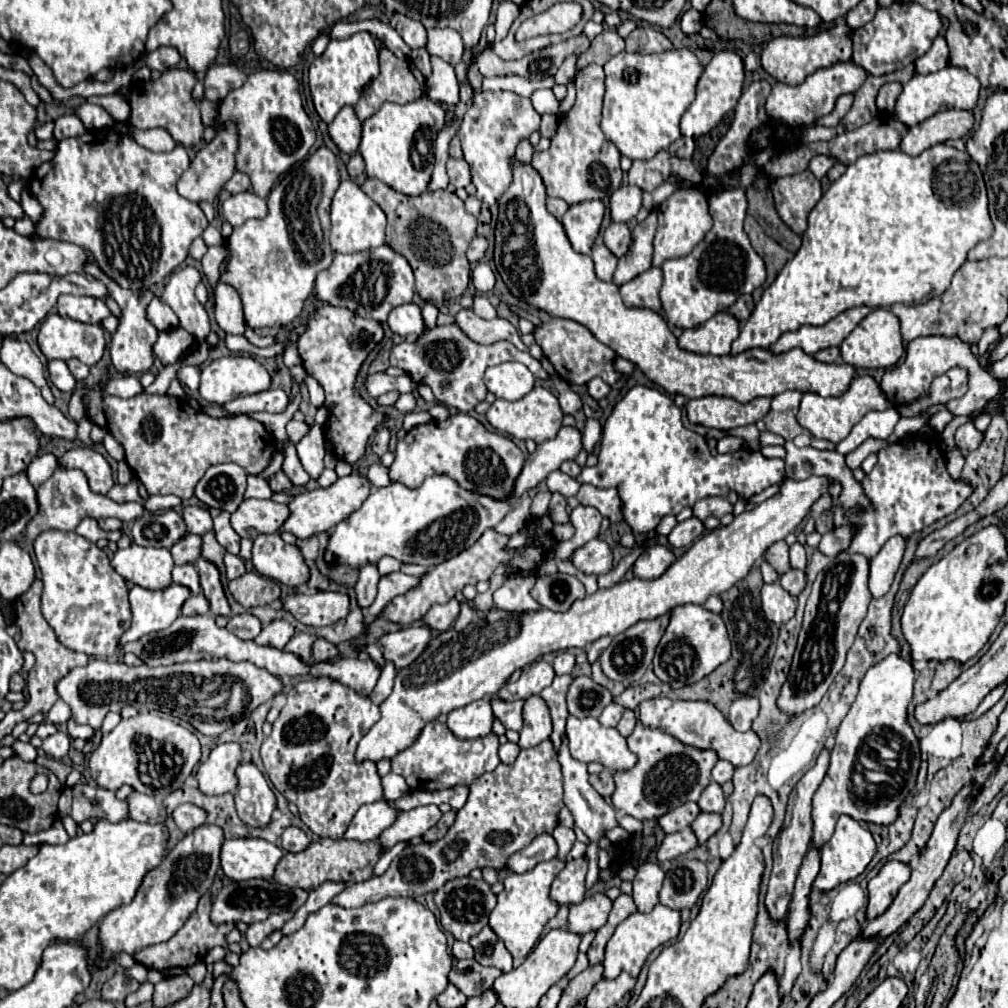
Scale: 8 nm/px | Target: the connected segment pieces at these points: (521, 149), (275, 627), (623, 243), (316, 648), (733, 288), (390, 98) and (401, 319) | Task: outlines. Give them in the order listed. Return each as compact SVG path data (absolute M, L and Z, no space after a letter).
M522 140L522 144L518 144L518 148L516 148L516 158L518 158L522 164L530 164L532 154L534 154L534 150L532 150L530 142L528 142L528 140Z
M274 620L266 628L262 628L262 632L254 638L254 642L260 646L272 646L282 650L292 636L294 636L294 628L286 620Z
M610 224L604 232L604 246L616 256L624 256L632 242L632 234L626 224Z
M318 638L318 640L312 644L312 658L314 658L316 662L324 662L324 660L336 656L336 654L338 654L338 648L336 648L334 644L330 644L328 640L324 640L324 638Z
M740 184L710 194L708 212L714 218L714 226L706 238L688 256L662 264L664 284L660 300L668 322L678 328L694 328L710 320L720 310L730 308L742 294L752 294L766 280L764 262L750 246L742 228L746 216L746 186Z
M388 48L380 50L380 74L364 88L354 106L360 120L370 118L384 102L408 104L424 94L426 78L408 60L396 58Z
M412 302L394 308L388 316L388 326L394 334L400 334L400 336L420 336L424 332L420 308Z

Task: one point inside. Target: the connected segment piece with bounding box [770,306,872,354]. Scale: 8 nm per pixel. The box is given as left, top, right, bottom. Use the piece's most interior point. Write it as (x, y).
(810, 339)

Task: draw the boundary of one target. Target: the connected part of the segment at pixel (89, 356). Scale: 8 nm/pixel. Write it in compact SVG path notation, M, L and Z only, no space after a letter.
M52 312L40 324L38 346L48 360L78 358L92 366L104 354L104 328Z

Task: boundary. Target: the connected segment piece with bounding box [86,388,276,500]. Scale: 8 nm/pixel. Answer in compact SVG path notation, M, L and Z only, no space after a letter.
M98 388L86 396L86 408L92 422L112 432L124 446L126 462L134 476L146 486L148 494L176 494L188 500L206 468L220 462L236 462L248 474L260 474L276 452L274 436L258 420L246 414L212 418L194 410L188 402L166 394L152 396L142 392L124 400L112 398Z

